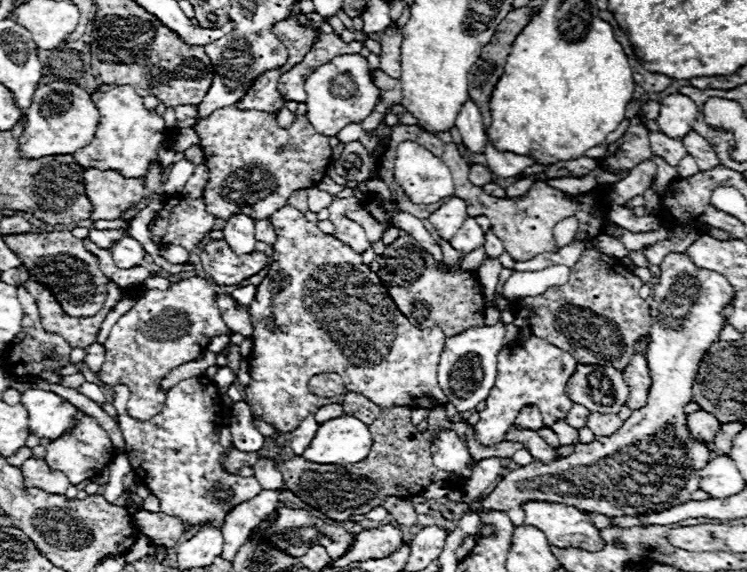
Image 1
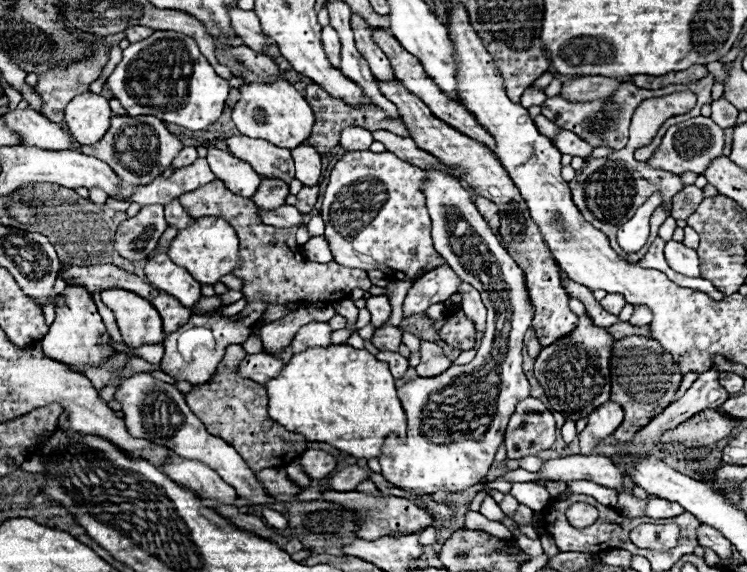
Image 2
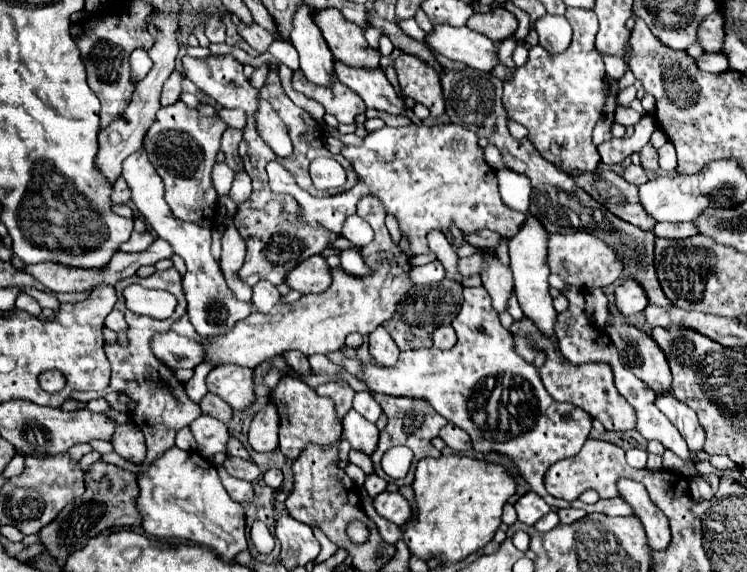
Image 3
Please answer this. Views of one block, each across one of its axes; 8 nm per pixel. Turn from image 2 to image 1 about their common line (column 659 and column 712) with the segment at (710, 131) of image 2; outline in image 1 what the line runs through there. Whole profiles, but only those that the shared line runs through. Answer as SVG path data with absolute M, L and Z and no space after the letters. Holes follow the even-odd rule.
M688 132L682 138L682 144L684 144L686 152L696 160L700 170L710 170L710 168L716 168L720 164L714 148L706 142L706 138L698 136L696 132Z

